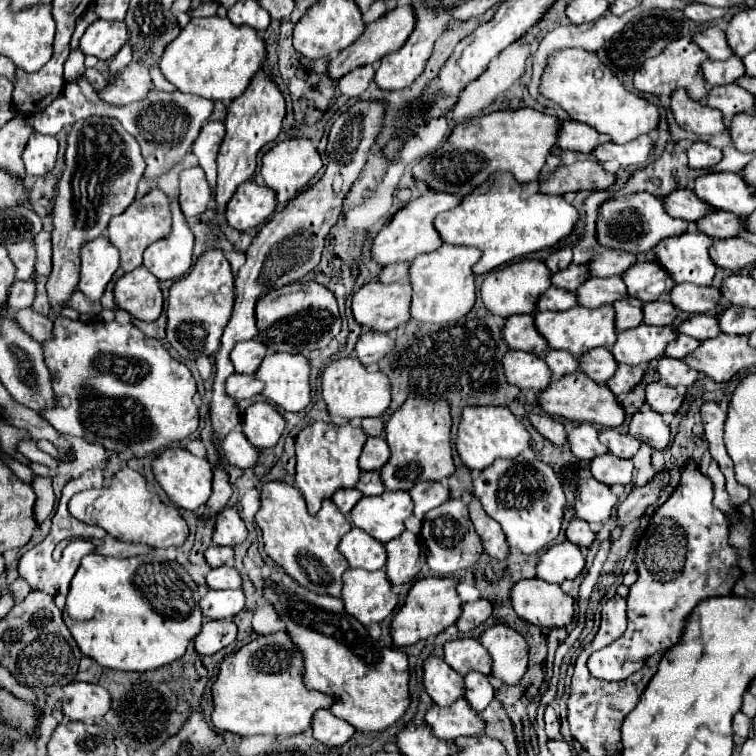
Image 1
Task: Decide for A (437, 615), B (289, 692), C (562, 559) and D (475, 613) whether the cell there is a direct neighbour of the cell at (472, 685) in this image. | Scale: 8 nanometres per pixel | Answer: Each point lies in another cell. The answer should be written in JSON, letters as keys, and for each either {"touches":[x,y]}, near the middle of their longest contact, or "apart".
{"A":"apart","B":"apart","C":"apart","D":"apart"}

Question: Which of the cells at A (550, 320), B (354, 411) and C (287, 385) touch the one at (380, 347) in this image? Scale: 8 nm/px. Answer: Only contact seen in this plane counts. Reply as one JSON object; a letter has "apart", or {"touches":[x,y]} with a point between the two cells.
{"A":"apart","B":{"touches":[363,363]},"C":"apart"}

